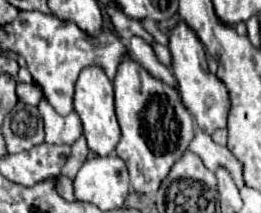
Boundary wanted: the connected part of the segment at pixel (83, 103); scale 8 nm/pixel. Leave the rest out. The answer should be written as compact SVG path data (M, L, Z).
M90 66L86 70L82 70L78 82L76 82L76 94L74 94L74 110L78 112L80 120L82 120L82 130L88 142L88 148L96 154L96 156L110 156L120 140L120 126L114 114L114 90L112 90L112 82L108 80L108 76L98 68L98 66Z

